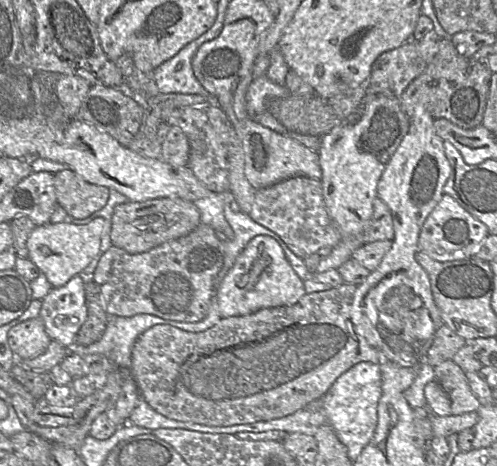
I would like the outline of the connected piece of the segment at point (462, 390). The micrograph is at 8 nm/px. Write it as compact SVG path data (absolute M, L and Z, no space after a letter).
M446 360L434 367L435 380L448 394L451 401L451 415L477 412L481 404L473 395L466 373L452 360Z

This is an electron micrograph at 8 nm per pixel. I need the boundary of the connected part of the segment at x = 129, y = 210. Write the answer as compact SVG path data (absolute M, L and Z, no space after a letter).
M177 197L129 201L114 208L111 241L113 246L130 254L140 254L190 234L201 223L201 212L193 201Z

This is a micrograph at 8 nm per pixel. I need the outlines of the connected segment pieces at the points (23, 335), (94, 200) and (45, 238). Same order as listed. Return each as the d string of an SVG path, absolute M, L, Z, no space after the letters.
M39 317L32 318L12 327L7 343L17 359L30 359L42 354L52 340L45 331Z
M71 171L54 174L57 203L71 219L85 219L101 210L108 202L110 188L86 181Z
M97 218L87 225L76 225L68 220L36 226L27 239L28 259L46 276L53 288L61 287L81 274L97 256L105 223L105 219Z

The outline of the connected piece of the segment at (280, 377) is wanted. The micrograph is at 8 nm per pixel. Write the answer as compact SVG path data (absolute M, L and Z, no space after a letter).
M343 283L327 291L306 293L294 305L265 308L247 315L222 318L216 325L203 332L187 332L168 324L155 325L147 329L136 339L133 345L129 368L139 390L139 399L143 398L151 408L169 419L206 426L233 426L280 419L305 408L309 403L322 398L344 372L360 362L380 365L391 361L402 366L418 367L420 358L416 355L416 351L405 340L400 339L397 334L391 332L387 336L388 343L383 341L383 349L379 351L372 347L358 331L351 314L356 289L357 285Z

